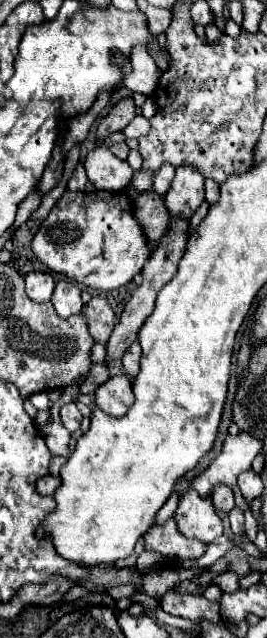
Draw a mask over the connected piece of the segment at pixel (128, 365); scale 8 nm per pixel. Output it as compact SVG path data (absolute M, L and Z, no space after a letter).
M133 343L131 347L129 347L129 351L125 351L125 355L123 355L123 369L125 369L125 373L133 379L133 377L137 377L137 373L139 373L139 361L141 361L141 345L139 343Z

